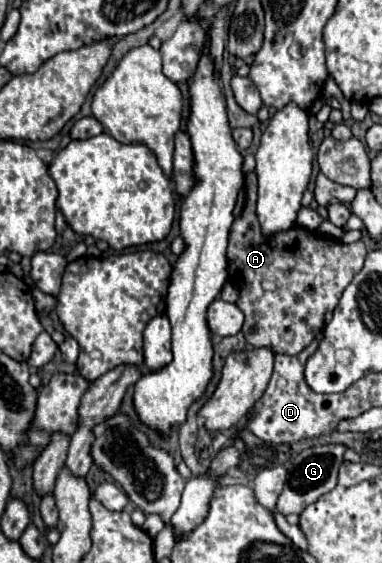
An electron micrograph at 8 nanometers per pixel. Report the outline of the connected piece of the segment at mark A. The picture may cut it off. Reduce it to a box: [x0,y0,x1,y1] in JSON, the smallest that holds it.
[228,173,366,355]

